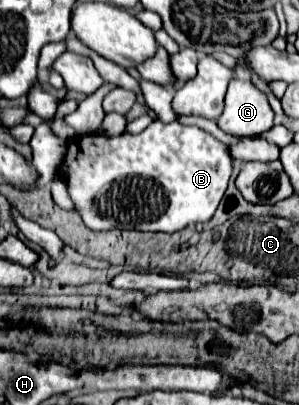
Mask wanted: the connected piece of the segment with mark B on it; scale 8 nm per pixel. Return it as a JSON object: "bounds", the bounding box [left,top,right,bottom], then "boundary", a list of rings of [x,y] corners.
{"bounds":[58,122,230,232],"boundary":[[[152,122],[140,134],[78,134],[68,140],[68,152],[58,168],[74,210],[90,230],[148,230],[148,232],[176,232],[188,224],[206,222],[218,208],[230,174],[228,148],[208,132],[196,126],[182,126],[178,122]]]}

